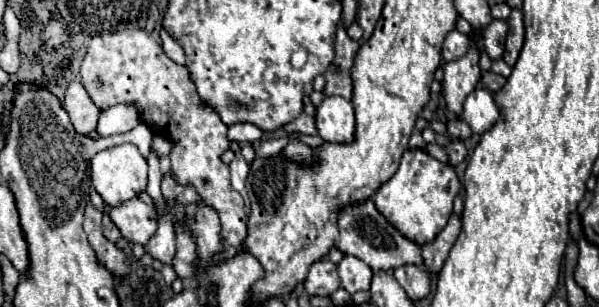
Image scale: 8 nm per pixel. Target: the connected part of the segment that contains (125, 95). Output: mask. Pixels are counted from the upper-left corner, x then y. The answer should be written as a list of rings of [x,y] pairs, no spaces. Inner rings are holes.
[[[124,29],[96,35],[90,41],[88,53],[80,67],[80,77],[82,85],[86,87],[88,95],[100,111],[122,101],[132,101],[142,121],[154,133],[174,143],[174,149],[170,151],[174,177],[180,183],[192,183],[202,195],[204,203],[214,207],[220,215],[224,253],[216,259],[236,255],[238,247],[246,239],[246,215],[244,199],[230,185],[228,165],[224,165],[220,159],[220,155],[230,149],[230,143],[226,139],[228,127],[222,123],[222,119],[212,107],[200,103],[196,87],[192,87],[188,69],[184,65],[174,63],[164,53],[162,45],[154,41],[146,31]]]

